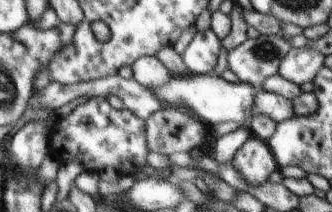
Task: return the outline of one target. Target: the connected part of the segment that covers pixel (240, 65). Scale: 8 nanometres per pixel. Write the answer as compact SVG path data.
M261 35L255 40L245 40L243 44L228 52L228 70L231 70L240 82L251 84L257 90L262 89L263 82L278 73L281 60L290 52L291 48L287 43L287 38L284 38L283 35Z

